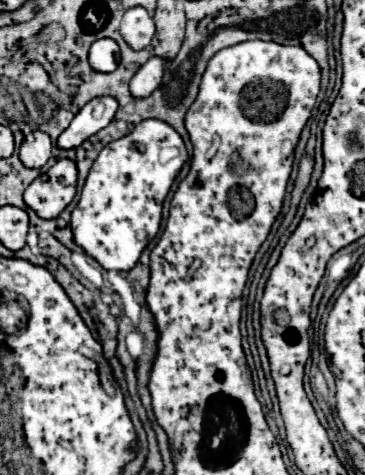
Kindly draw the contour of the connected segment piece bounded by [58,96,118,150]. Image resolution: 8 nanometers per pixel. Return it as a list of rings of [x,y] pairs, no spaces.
[[[100,96],[90,100],[70,122],[70,126],[60,134],[58,148],[70,150],[78,148],[84,140],[88,140],[92,134],[108,126],[118,110],[118,102],[110,96]]]

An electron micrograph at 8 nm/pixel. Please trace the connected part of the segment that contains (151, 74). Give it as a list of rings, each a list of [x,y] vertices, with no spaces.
[[[150,58],[130,80],[130,94],[134,98],[148,98],[162,82],[164,74],[164,60],[162,58]]]

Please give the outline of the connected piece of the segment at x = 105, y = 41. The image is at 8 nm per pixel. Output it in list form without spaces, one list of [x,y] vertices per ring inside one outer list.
[[[100,38],[90,46],[90,66],[96,72],[112,72],[120,62],[118,44],[110,38]]]

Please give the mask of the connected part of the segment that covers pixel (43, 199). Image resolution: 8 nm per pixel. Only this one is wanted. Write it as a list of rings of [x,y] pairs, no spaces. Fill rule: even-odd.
[[[68,158],[58,160],[48,172],[40,174],[24,192],[24,202],[40,218],[52,220],[72,202],[76,194],[76,164]]]

